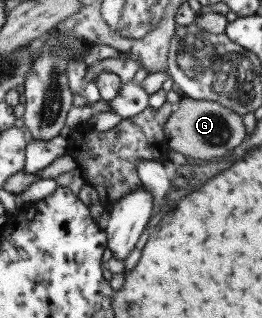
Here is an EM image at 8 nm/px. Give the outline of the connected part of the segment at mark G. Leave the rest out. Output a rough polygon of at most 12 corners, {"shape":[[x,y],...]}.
{"shape":[[185,96],[165,126],[170,149],[193,157],[238,154],[240,113]]}

